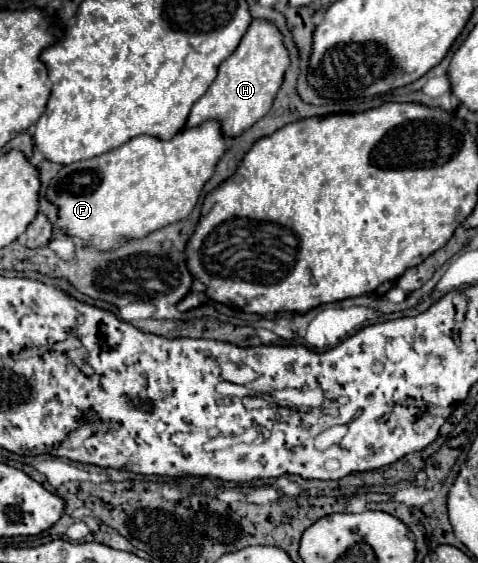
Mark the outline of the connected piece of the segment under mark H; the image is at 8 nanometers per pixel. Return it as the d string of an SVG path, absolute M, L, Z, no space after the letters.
M254 18L248 26L240 46L218 68L218 76L208 92L192 106L186 128L198 126L204 120L220 120L224 136L240 136L254 122L258 122L274 104L274 98L284 82L290 66L290 52L284 48L284 36L270 20Z

